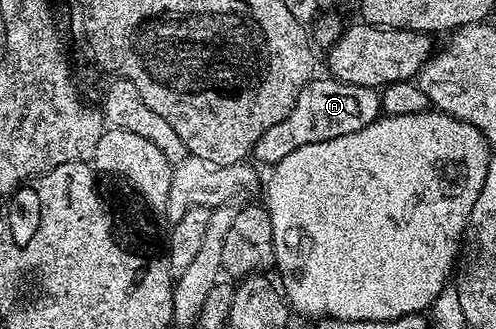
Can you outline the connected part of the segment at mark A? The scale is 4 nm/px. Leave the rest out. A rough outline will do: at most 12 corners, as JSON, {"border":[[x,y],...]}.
{"border":[[315,76],[256,140],[272,168],[304,144],[360,132],[381,114],[375,87]]}

